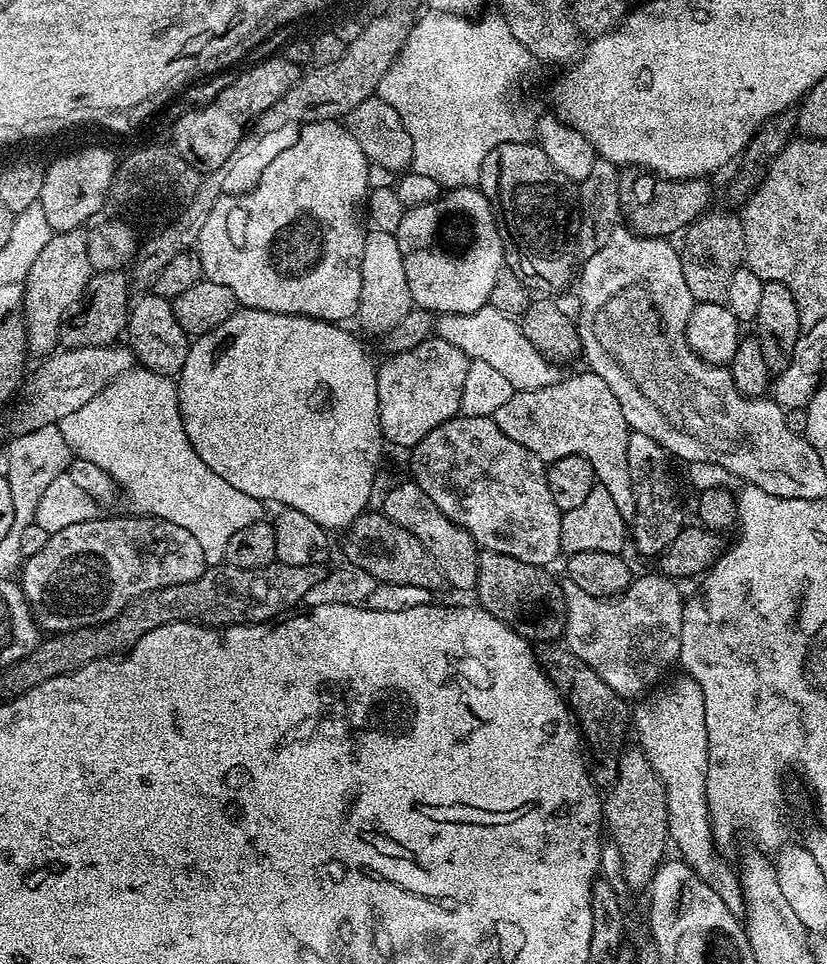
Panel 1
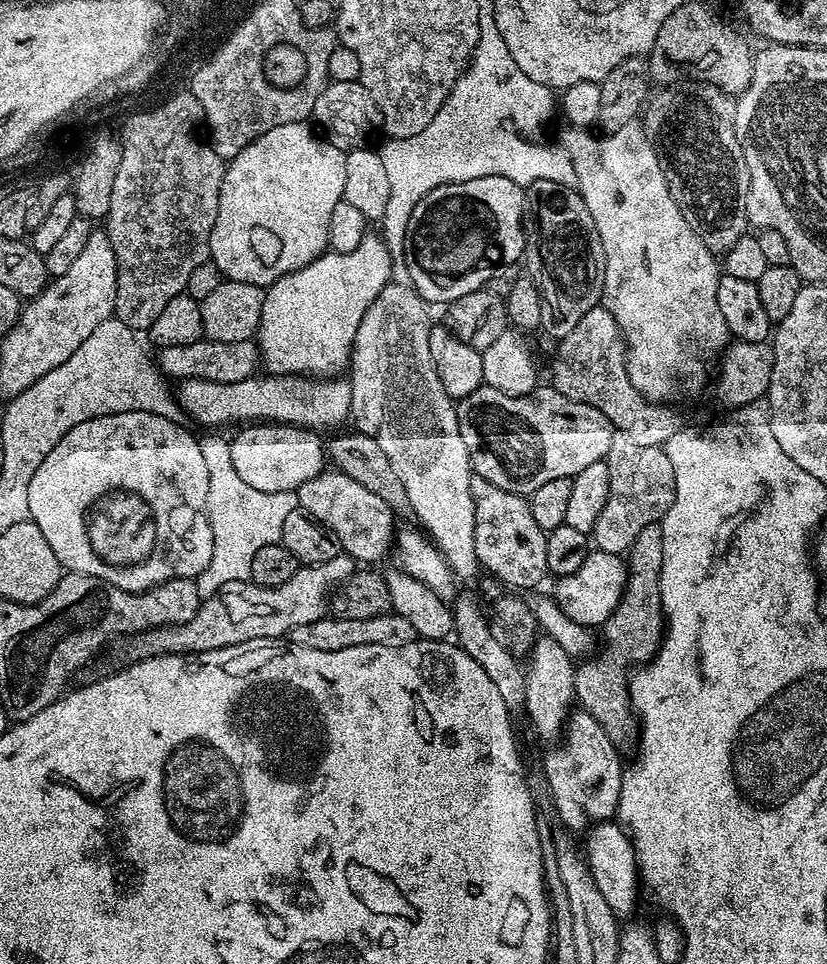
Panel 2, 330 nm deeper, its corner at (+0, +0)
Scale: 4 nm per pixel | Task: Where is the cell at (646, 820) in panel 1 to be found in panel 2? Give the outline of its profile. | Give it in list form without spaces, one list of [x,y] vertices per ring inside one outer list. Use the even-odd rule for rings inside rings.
[[[659,524],[646,526],[646,530],[642,530],[642,534],[634,538],[626,553],[626,563],[629,570],[628,581],[620,604],[602,625],[604,652],[597,651],[591,658],[581,659],[575,665],[574,674],[574,688],[579,707],[600,723],[602,730],[606,730],[608,737],[617,746],[628,744],[631,740],[633,743],[638,736],[638,720],[628,698],[630,676],[629,673],[624,673],[620,664],[628,664],[633,660],[638,666],[651,660],[660,651],[666,631],[660,593],[662,530]]]

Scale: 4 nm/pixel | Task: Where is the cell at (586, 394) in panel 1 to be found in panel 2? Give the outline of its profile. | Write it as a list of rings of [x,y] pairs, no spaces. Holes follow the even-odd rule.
[[[482,386],[455,405],[462,442],[466,442],[472,471],[485,484],[493,484],[507,492],[529,497],[550,478],[574,477],[593,462],[604,460],[614,435],[612,423],[594,406],[571,400],[551,386],[538,386],[525,396],[507,396]]]

